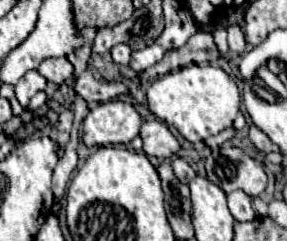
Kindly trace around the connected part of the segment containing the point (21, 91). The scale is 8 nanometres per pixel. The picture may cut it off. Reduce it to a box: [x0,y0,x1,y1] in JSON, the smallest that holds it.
[16,69,46,107]

